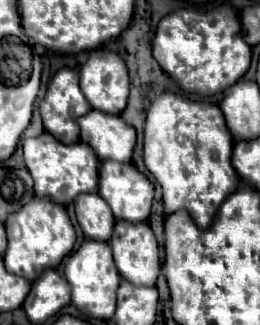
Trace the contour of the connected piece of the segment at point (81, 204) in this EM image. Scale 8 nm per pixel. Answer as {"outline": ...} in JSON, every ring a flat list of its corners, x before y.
{"outline":[[79,194,75,200,75,214,87,238,101,242,111,238,115,218,109,204,99,194]]}

